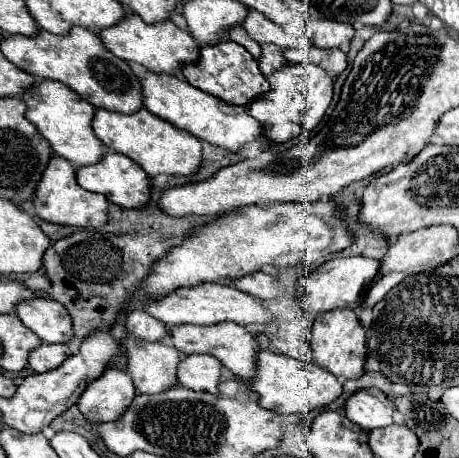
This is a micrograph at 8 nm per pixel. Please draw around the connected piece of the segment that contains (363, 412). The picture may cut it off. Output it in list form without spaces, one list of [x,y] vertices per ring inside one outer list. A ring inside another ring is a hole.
[[[366,387],[348,397],[344,413],[352,423],[360,425],[366,431],[372,431],[378,427],[388,427],[392,423],[394,407],[380,389]]]

